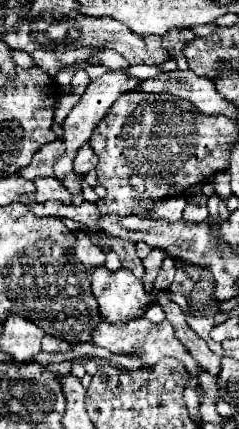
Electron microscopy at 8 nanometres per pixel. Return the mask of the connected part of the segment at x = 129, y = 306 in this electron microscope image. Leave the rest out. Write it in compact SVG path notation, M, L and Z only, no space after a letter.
M106 266L94 268L90 274L92 292L100 304L100 314L110 324L128 322L138 318L146 304L154 298L146 296L142 280L136 278L128 268L108 270Z

